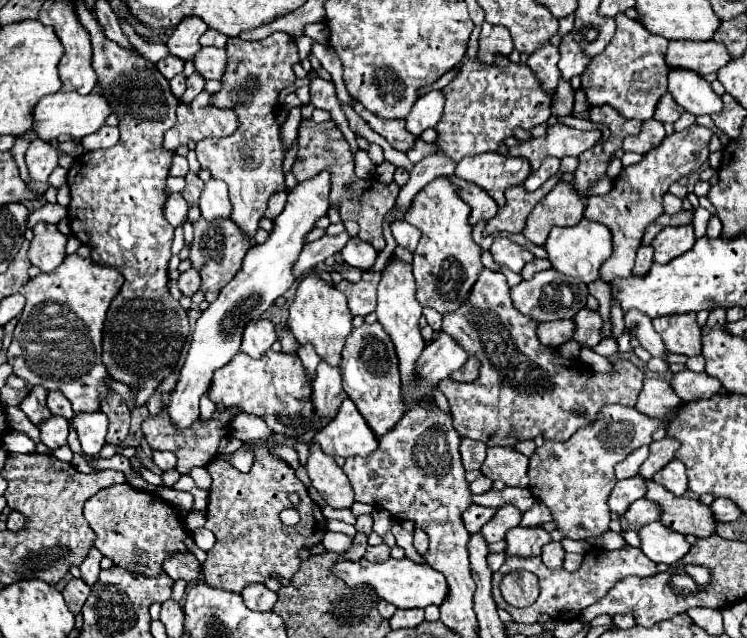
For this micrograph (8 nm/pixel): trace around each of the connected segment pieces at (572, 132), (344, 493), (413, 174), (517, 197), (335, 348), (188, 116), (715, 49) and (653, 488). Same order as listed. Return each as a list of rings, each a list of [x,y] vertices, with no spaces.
[[[552,125],[544,137],[536,137],[520,143],[518,147],[510,147],[510,155],[528,159],[532,171],[538,171],[546,157],[578,157],[580,153],[592,149],[598,141],[600,131],[578,131],[566,125]]]
[[[312,443],[310,457],[306,463],[308,477],[312,485],[318,489],[322,499],[334,509],[348,509],[354,503],[354,491],[344,475],[344,471],[336,465],[334,457],[326,455],[318,445]]]
[[[438,153],[422,159],[420,163],[416,163],[412,167],[412,171],[410,171],[408,183],[400,189],[400,193],[396,197],[394,209],[398,209],[400,213],[406,213],[408,207],[410,207],[410,203],[412,203],[412,199],[414,199],[414,195],[422,187],[426,187],[432,179],[436,179],[440,175],[446,175],[446,177],[454,175],[454,169],[456,169],[456,165],[450,163],[450,159],[446,159],[444,155],[438,155]]]
[[[560,175],[550,177],[542,187],[538,187],[534,193],[526,193],[522,185],[514,185],[506,191],[506,205],[498,209],[496,217],[486,223],[484,233],[520,233],[524,229],[528,213],[534,209],[534,205],[560,181]]]
[[[308,275],[298,285],[294,303],[290,305],[290,317],[288,317],[288,329],[298,341],[298,345],[314,345],[316,353],[322,361],[326,361],[332,367],[338,367],[342,361],[342,347],[352,331],[352,313],[348,309],[346,297],[330,283],[324,283],[318,275]]]
[[[202,91],[190,103],[178,103],[178,121],[164,135],[164,149],[176,151],[190,141],[202,141],[208,137],[228,137],[238,129],[238,115],[232,107],[216,107],[210,103],[212,93]]]
[[[670,41],[664,61],[672,69],[678,67],[708,75],[722,69],[730,61],[730,55],[726,47],[716,41]]]
[[[652,479],[646,481],[646,495],[648,501],[656,503],[662,509],[660,523],[672,531],[682,535],[696,535],[706,537],[714,533],[714,517],[712,509],[700,505],[698,499],[690,497],[676,497],[666,491],[662,485],[654,483]]]

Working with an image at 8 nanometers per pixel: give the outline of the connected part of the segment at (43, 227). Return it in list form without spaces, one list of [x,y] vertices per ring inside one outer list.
[[[36,223],[34,239],[30,241],[28,259],[42,273],[52,273],[64,261],[66,237],[52,223]]]

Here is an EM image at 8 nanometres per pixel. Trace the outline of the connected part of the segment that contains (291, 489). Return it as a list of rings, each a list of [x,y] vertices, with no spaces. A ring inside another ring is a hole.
[[[248,443],[254,453],[254,463],[248,473],[238,471],[230,461],[222,457],[214,457],[208,465],[206,471],[212,477],[212,487],[208,491],[208,509],[206,509],[206,529],[210,529],[216,535],[216,545],[208,551],[208,559],[202,565],[204,581],[210,587],[232,591],[232,593],[242,593],[242,589],[250,583],[266,583],[266,579],[272,577],[272,573],[278,573],[282,579],[292,579],[292,575],[298,571],[302,559],[300,551],[310,549],[318,543],[322,543],[322,537],[326,533],[326,517],[322,515],[320,507],[308,497],[308,491],[304,483],[296,477],[296,471],[278,455],[272,453],[272,449],[280,447],[280,443]],[[290,493],[300,495],[300,503],[294,507],[288,501]],[[294,507],[300,513],[300,523],[294,527],[288,527],[280,521],[280,511]]]

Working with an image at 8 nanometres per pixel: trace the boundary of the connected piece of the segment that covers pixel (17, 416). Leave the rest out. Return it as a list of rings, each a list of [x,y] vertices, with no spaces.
[[[18,406],[6,408],[7,419],[13,430],[25,433],[35,443],[40,443],[39,429],[35,427]]]

